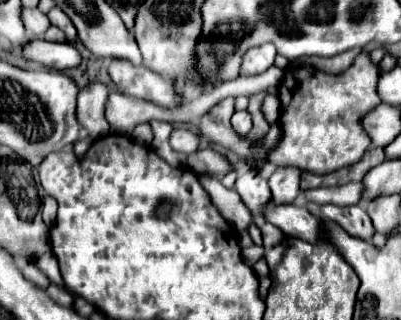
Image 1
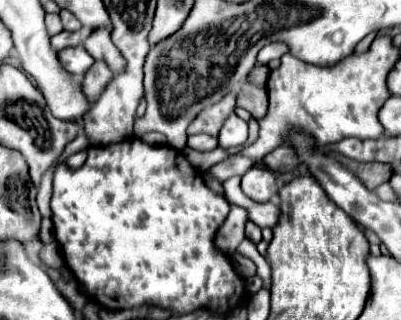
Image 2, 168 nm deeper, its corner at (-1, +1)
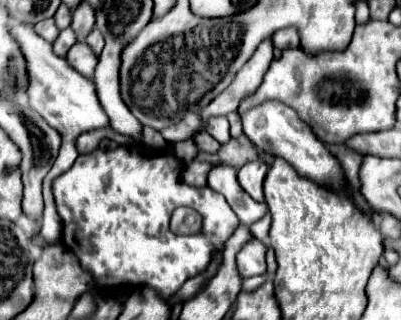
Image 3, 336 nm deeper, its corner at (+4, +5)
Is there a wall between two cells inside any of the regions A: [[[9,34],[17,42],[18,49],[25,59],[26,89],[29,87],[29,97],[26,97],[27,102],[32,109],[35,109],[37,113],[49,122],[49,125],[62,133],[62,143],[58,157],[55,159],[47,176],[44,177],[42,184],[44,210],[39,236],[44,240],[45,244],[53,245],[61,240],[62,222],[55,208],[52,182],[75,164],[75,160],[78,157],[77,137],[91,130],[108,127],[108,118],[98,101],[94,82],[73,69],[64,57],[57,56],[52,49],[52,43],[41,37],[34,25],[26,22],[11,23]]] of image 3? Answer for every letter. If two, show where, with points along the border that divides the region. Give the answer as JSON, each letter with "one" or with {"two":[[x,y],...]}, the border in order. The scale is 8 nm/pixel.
{"A":"one"}

